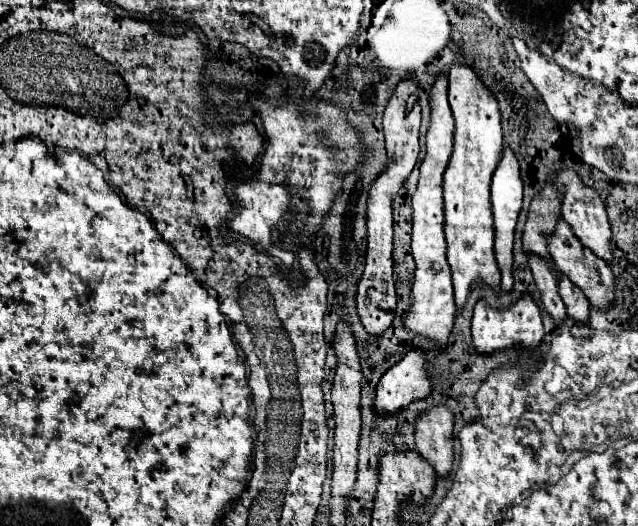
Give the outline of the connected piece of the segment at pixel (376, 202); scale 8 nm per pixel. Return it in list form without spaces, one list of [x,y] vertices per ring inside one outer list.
[[[405,78],[397,84],[385,114],[383,114],[383,130],[385,130],[385,146],[389,156],[387,170],[373,182],[371,196],[367,202],[367,256],[365,256],[365,272],[359,280],[357,288],[357,314],[367,334],[373,338],[381,338],[381,334],[391,326],[395,318],[395,286],[393,286],[393,216],[391,216],[391,200],[393,194],[399,192],[405,178],[411,174],[417,154],[419,154],[419,124],[421,124],[421,108],[417,100],[417,80]]]

